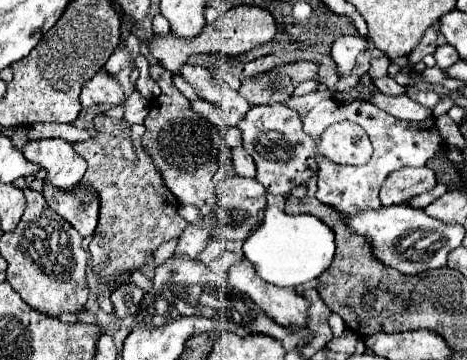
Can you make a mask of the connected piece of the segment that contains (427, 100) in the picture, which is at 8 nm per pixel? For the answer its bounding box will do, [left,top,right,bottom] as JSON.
[405,88,439,108]

